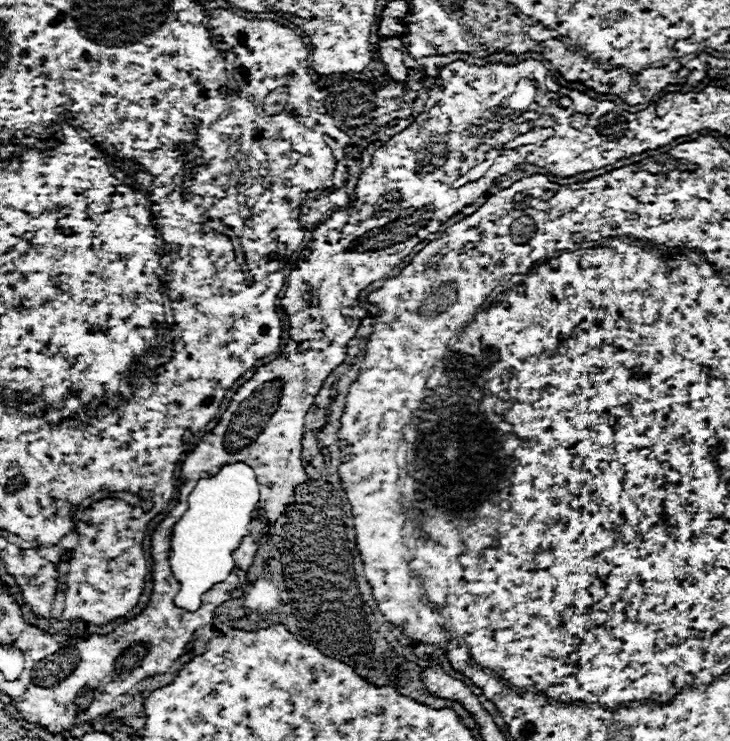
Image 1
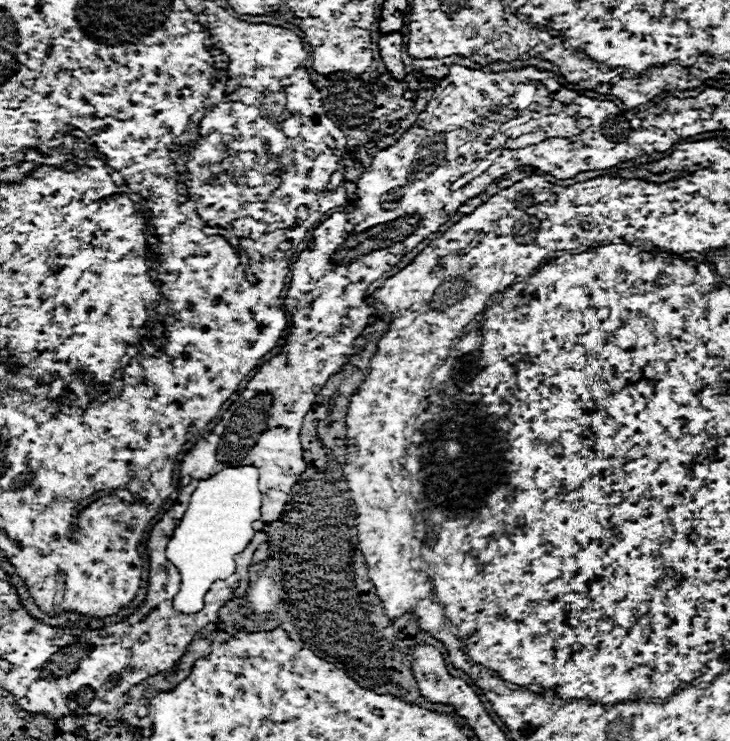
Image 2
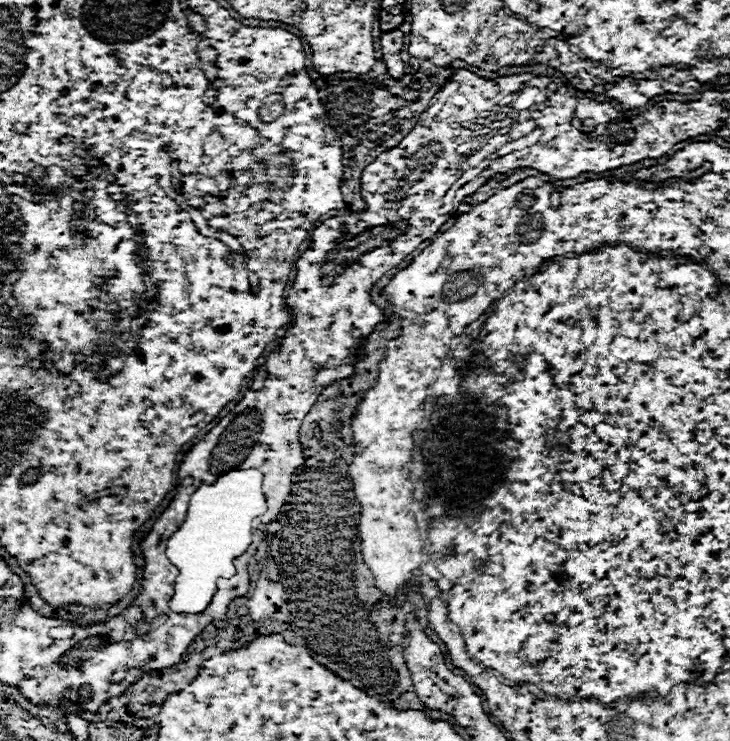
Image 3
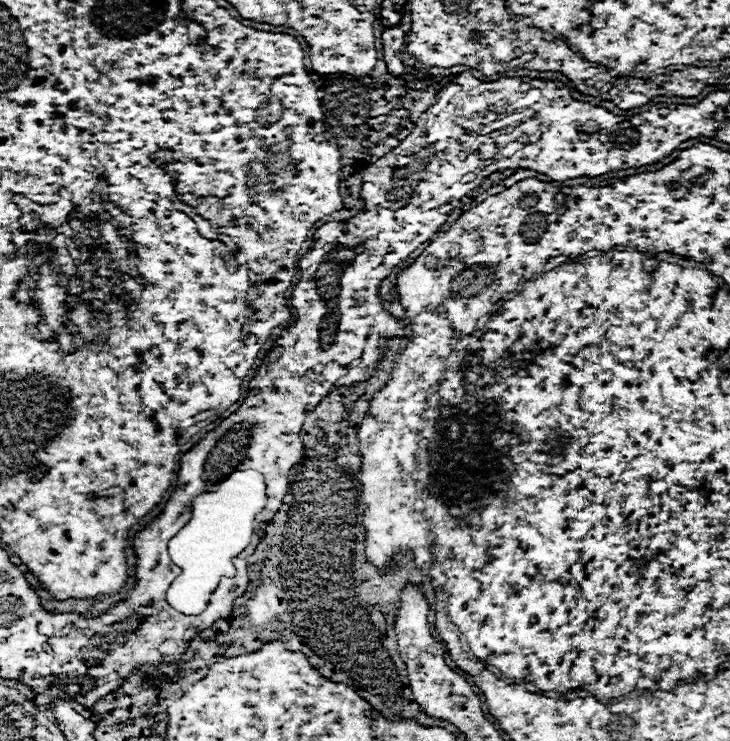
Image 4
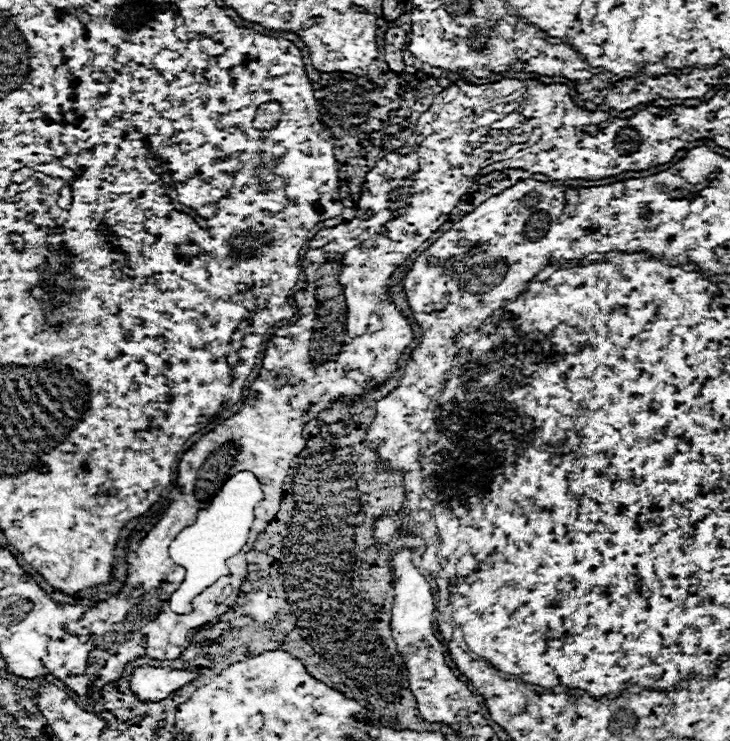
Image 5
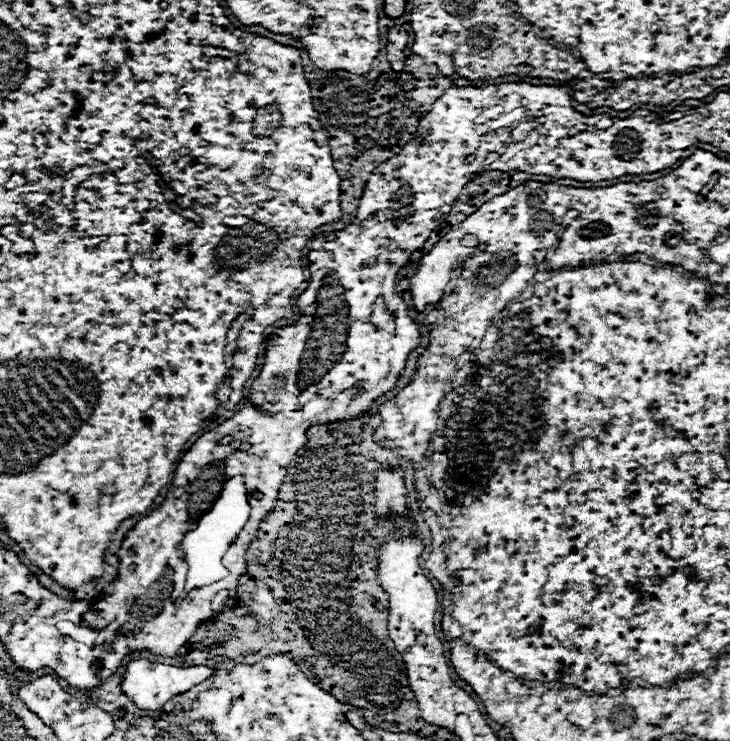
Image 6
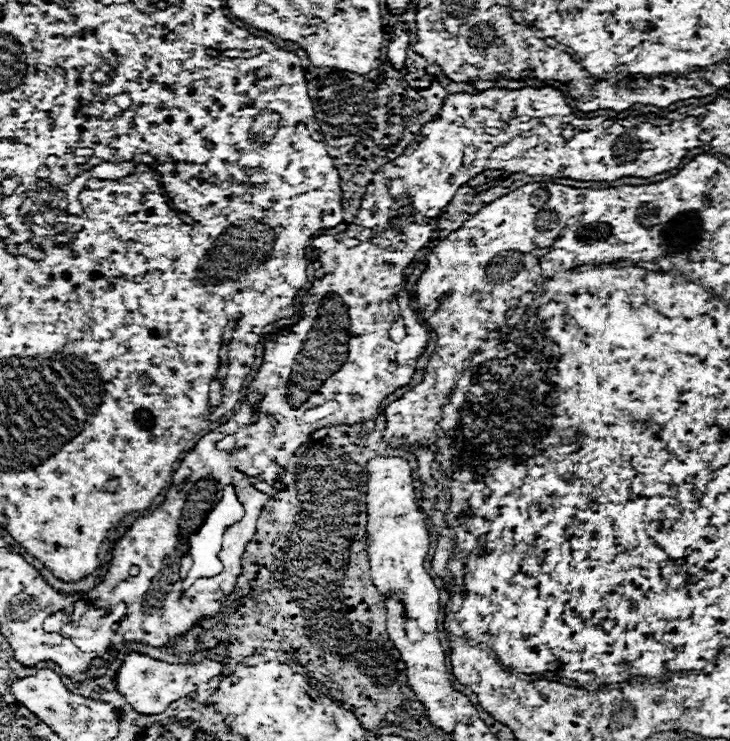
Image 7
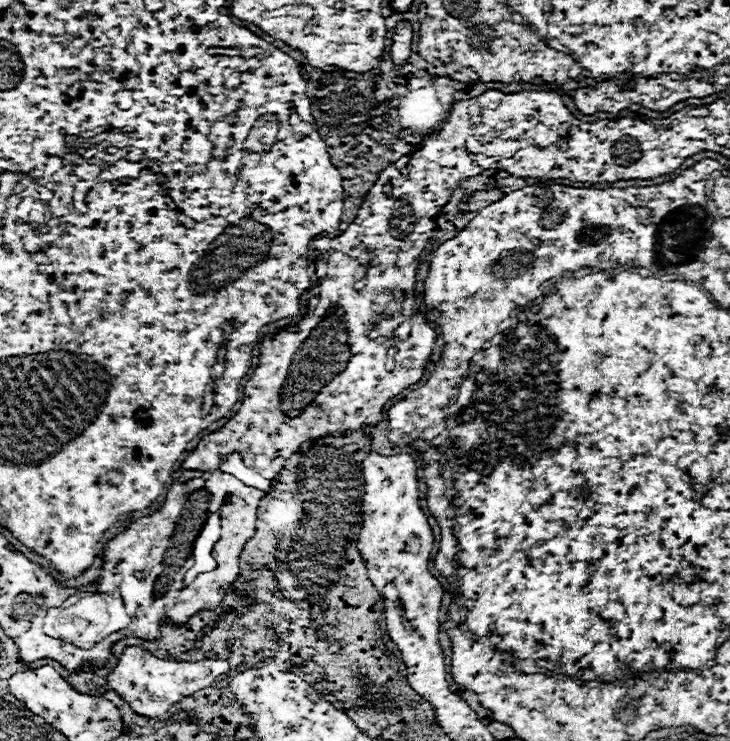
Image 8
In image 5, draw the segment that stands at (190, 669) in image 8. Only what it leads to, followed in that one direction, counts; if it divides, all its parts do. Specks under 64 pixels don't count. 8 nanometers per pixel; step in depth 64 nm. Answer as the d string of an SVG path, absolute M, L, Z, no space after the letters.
M140 666L134 670L134 674L130 678L130 686L144 700L162 700L176 688L194 680L196 676L198 676L196 672Z

